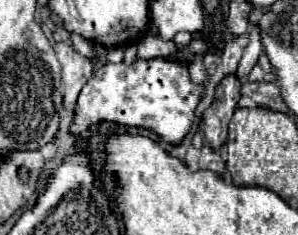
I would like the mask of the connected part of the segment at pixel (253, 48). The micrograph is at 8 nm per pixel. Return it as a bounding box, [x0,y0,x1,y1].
[236,28,262,80]

